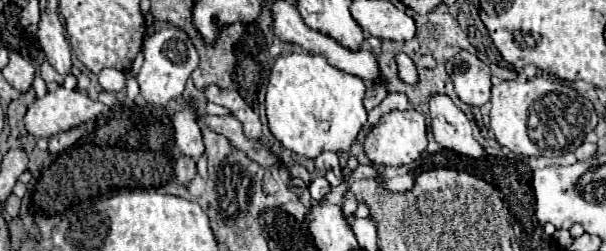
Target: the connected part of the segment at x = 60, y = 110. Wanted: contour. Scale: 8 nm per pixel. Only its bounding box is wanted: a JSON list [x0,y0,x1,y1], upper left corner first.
[25,86,103,138]

